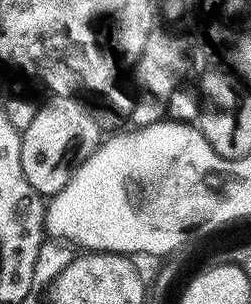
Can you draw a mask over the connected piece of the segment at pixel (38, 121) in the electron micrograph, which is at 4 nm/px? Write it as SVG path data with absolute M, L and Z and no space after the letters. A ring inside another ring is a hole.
M59 94L46 99L38 105L31 125L21 131L21 163L23 176L27 176L27 184L31 184L33 191L52 196L65 187L77 163L101 145L103 126L97 116L81 104L80 97Z

